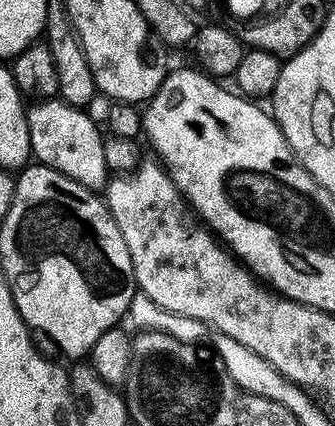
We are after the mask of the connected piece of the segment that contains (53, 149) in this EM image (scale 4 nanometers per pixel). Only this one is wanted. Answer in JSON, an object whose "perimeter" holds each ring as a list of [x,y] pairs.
{"perimeter":[[[60,98],[34,103],[27,112],[31,150],[36,163],[59,170],[67,178],[79,182],[79,186],[101,190],[111,179],[105,157],[106,137],[101,136],[89,114],[86,109],[71,106]]]}

